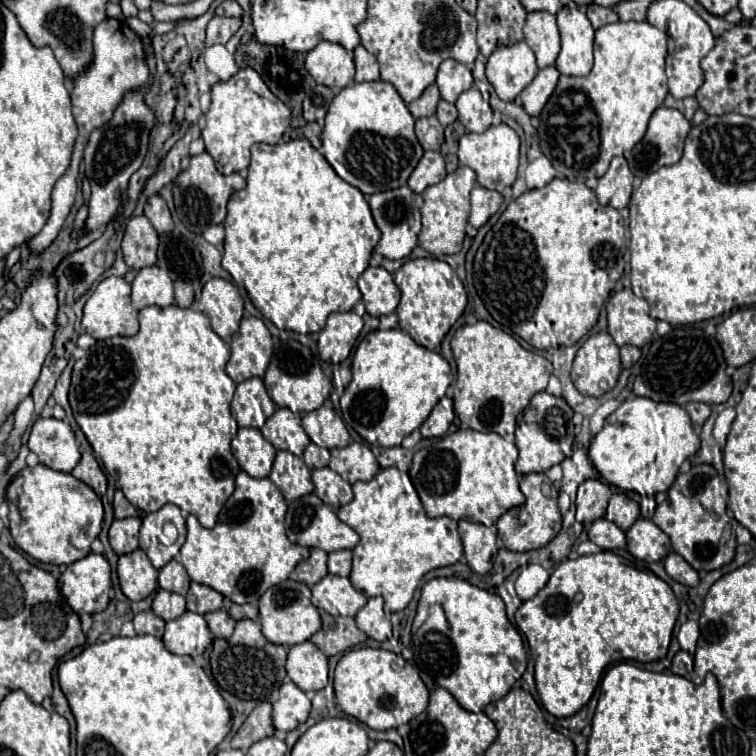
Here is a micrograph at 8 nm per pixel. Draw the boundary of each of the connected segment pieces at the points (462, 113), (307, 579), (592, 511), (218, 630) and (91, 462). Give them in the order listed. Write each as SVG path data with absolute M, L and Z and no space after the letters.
M475 86L463 92L455 106L459 110L459 122L469 132L485 132L493 122L493 110L489 102L481 98L481 92Z
M311 550L311 556L295 568L295 576L299 582L305 582L307 586L313 586L321 578L325 578L327 576L327 552Z
M585 480L577 490L577 520L581 524L591 524L597 518L605 516L607 502L611 498L609 484L601 480Z
M225 610L207 612L205 620L207 620L209 630L213 632L215 638L229 638L233 634L233 630L235 630L235 620Z
M83 452L81 462L75 466L75 470L71 474L75 478L79 478L81 482L85 482L87 486L91 486L99 496L105 494L105 490L107 490L107 478L105 478L99 462L95 460L95 456L91 452Z

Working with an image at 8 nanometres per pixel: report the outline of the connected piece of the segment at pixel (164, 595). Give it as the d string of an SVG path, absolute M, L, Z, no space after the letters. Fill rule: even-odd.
M159 590L157 596L153 598L153 612L167 622L167 620L179 618L187 610L185 604L187 604L185 596L173 594L173 592L167 592L167 590Z

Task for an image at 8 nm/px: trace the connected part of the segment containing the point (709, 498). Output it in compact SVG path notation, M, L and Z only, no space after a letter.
M697 464L689 474L677 476L667 500L657 506L653 522L671 538L673 550L697 572L719 570L735 556L735 530L739 522L727 510L727 486L721 484L717 470L709 464Z

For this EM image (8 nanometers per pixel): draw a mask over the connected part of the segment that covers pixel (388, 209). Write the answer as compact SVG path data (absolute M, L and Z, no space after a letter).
M407 186L395 188L391 192L379 192L369 198L375 224L381 230L381 240L375 246L375 252L379 252L389 260L401 260L411 254L411 250L417 246L417 236L421 230L419 204L421 204L421 198L415 196L415 192L411 192Z

